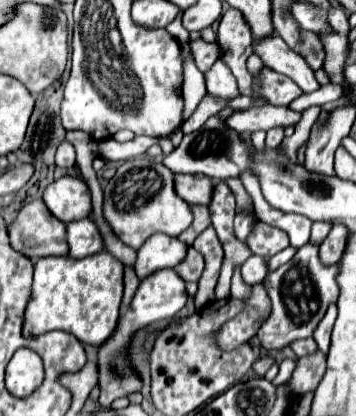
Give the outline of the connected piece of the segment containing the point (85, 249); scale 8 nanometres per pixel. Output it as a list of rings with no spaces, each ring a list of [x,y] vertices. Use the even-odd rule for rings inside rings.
[[[82,218],[66,224],[66,236],[70,246],[70,252],[68,252],[70,258],[86,258],[100,252],[102,248],[100,234],[90,218]]]

